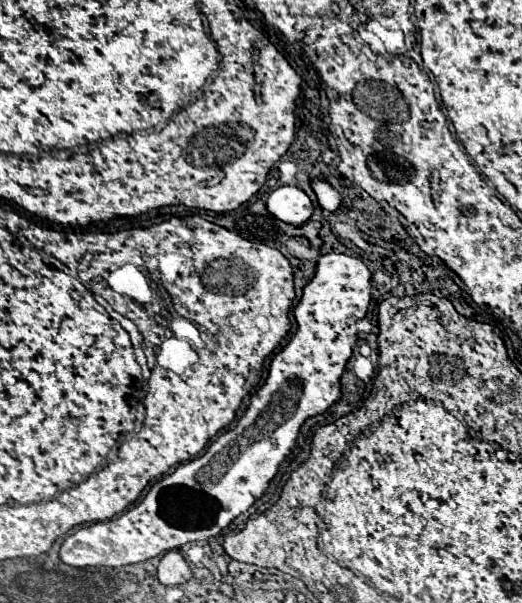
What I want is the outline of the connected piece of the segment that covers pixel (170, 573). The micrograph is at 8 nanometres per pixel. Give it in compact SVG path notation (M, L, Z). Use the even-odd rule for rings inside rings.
M171 550L171 552L163 554L163 558L161 558L159 568L157 568L157 578L165 586L177 586L191 578L191 570L189 570L189 564L185 562L185 558L177 550Z

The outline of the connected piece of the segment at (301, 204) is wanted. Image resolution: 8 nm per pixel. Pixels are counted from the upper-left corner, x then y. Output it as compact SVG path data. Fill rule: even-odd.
M281 186L267 198L267 210L287 224L303 224L313 216L311 198L297 186Z

